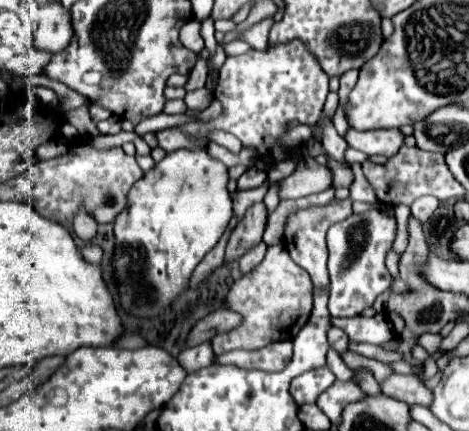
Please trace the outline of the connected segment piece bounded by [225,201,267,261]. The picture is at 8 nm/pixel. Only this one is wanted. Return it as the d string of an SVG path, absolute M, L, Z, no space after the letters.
M263 201L253 203L251 209L247 209L243 219L239 221L239 225L233 229L233 233L227 241L225 259L235 261L235 259L243 257L247 253L247 249L251 249L255 243L259 243L263 237L263 231L265 231L265 223L267 223L265 203Z

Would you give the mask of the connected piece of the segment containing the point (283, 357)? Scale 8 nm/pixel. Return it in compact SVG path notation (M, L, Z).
M281 341L275 345L267 345L255 351L229 351L215 359L215 363L237 365L243 369L263 369L263 371L281 371L287 361L293 357L293 343Z

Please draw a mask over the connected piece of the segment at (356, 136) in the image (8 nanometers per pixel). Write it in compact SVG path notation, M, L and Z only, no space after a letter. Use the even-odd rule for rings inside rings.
M377 129L377 131L347 131L347 145L363 151L365 155L395 155L403 145L405 135L399 129Z

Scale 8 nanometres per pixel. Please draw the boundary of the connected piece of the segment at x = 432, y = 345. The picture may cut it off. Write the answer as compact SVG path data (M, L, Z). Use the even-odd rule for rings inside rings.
M425 333L419 337L418 344L421 345L421 347L425 347L427 351L435 351L437 345L439 345L439 341L441 341L440 334Z

